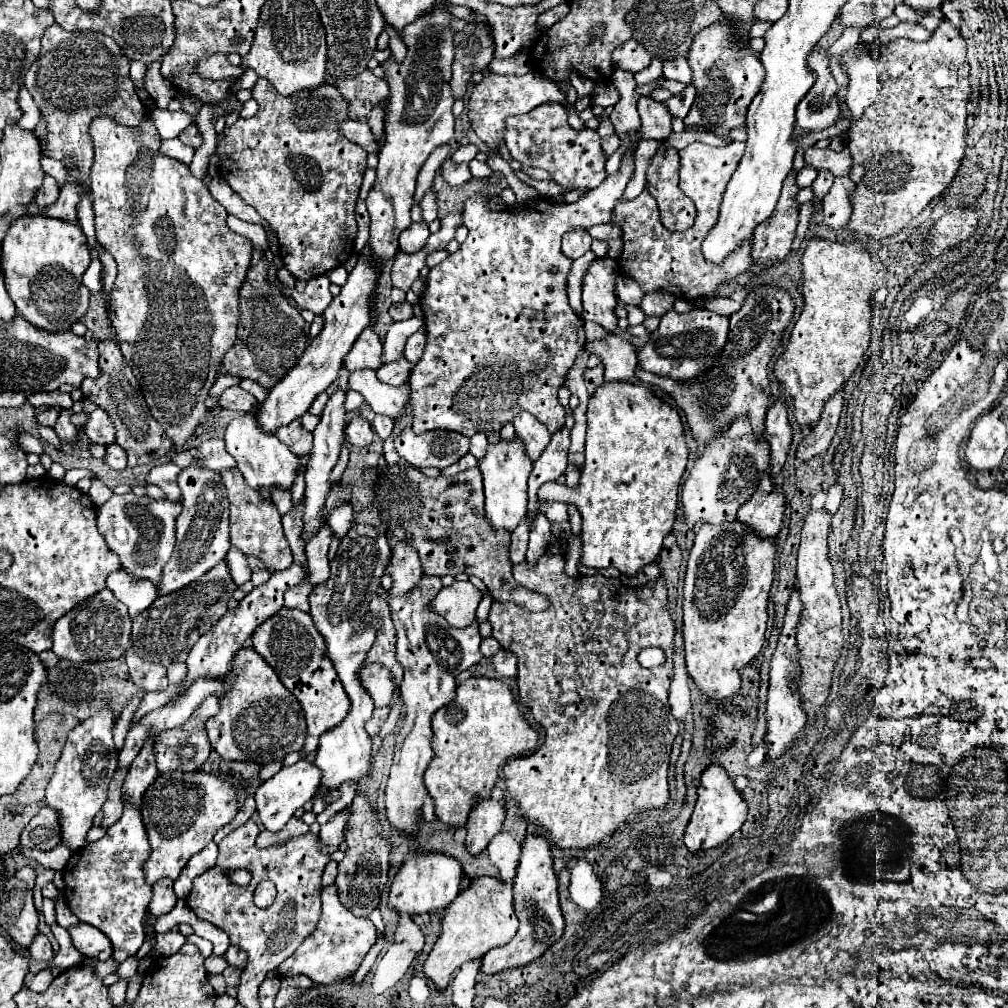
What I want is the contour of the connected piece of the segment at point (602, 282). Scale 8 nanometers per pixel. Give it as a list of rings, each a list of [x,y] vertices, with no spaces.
[[[605,257],[595,259],[583,279],[583,321],[593,321],[605,331],[615,333],[617,329],[617,297],[615,297],[615,277],[619,273],[617,261]]]

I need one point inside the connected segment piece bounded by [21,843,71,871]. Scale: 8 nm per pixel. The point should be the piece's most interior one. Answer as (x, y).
(55, 859)

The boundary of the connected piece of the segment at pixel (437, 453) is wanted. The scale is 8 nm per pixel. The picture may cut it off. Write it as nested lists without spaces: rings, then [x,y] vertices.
[[[407,427],[395,439],[395,449],[409,465],[415,465],[417,469],[445,469],[469,451],[469,437],[455,431],[427,431],[415,435],[413,429]]]

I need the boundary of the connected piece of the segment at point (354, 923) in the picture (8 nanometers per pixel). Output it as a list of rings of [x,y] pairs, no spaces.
[[[335,885],[325,887],[321,891],[321,917],[317,921],[315,931],[295,949],[291,957],[287,957],[279,967],[277,973],[281,977],[291,977],[291,975],[307,975],[313,983],[323,983],[323,985],[333,985],[339,983],[359,969],[363,957],[375,943],[375,925],[367,917],[355,917],[349,909],[345,909],[339,903],[339,895]]]

